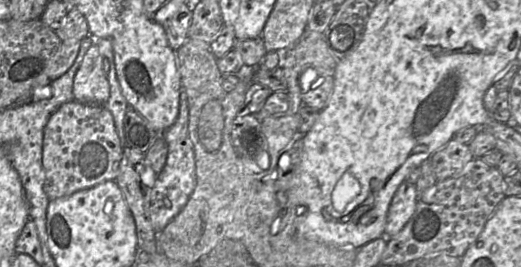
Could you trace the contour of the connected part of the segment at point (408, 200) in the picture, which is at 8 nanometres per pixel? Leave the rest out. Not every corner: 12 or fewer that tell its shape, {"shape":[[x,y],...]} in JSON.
{"shape":[[402,181],[388,207],[384,237],[414,214],[416,184]]}

